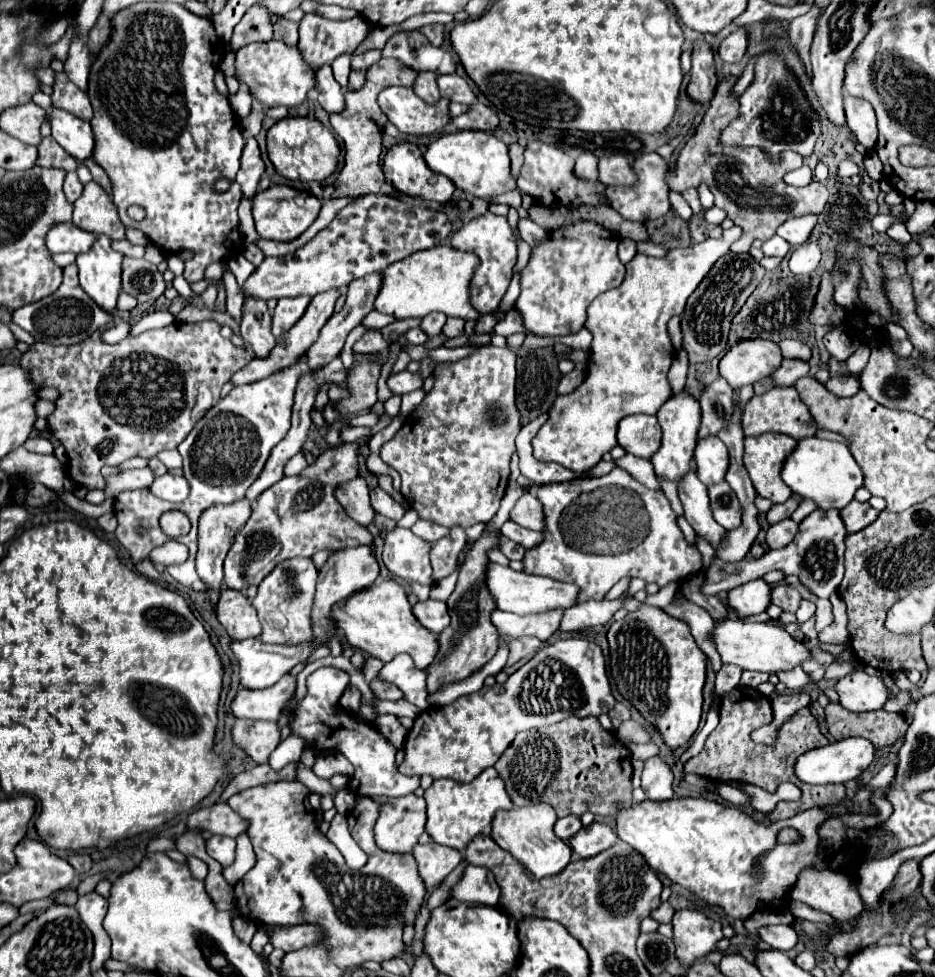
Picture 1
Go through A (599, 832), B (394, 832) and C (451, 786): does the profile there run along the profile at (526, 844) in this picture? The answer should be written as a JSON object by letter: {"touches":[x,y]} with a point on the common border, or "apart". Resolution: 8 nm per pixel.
{"A":{"touches":[571,848]},"B":"apart","C":{"touches":[494,818]}}

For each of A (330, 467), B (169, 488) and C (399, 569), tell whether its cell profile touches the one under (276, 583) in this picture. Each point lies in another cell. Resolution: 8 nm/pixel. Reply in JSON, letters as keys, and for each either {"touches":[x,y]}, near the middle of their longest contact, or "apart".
{"A":{"touches":[279,563]},"B":"apart","C":"apart"}

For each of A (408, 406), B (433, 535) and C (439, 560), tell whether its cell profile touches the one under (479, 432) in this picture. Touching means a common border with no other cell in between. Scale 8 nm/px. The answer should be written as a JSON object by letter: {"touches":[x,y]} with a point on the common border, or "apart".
{"A":{"touches":[415,409]},"B":{"touches":[435,523]},"C":{"touches":[457,526]}}

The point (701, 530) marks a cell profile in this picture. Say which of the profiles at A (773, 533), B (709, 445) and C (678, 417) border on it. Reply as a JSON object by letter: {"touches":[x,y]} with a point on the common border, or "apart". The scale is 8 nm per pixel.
{"A":"apart","B":{"touches":[699,478]},"C":{"touches":[685,476]}}

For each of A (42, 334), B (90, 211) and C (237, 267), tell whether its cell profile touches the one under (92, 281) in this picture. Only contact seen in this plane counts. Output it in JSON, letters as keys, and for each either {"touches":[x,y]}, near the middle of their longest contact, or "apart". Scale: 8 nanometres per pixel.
{"A":{"touches":[88,294]},"B":{"touches":[104,234]},"C":"apart"}

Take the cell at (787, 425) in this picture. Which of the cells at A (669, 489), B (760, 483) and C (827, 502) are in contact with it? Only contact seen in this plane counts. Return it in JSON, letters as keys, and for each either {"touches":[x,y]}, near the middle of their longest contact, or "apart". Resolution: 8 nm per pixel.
{"A":"apart","B":{"touches":[773,432]},"C":{"touches":[805,437]}}

